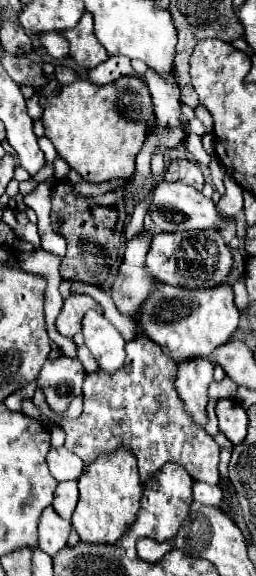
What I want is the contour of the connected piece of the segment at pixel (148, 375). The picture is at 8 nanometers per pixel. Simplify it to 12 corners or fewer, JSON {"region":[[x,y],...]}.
{"region":[[146,337],[82,383],[62,421],[84,461],[132,451],[218,485],[220,447],[184,411],[174,361]]}

